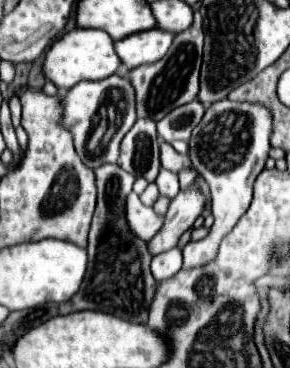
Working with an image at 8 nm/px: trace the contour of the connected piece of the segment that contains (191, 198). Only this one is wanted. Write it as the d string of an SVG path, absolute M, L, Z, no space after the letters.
M195 182L189 188L179 190L179 194L169 204L161 232L157 232L157 238L149 242L151 252L159 254L177 246L181 234L193 226L193 222L197 220L197 216L201 216L205 206L207 206L207 196Z

